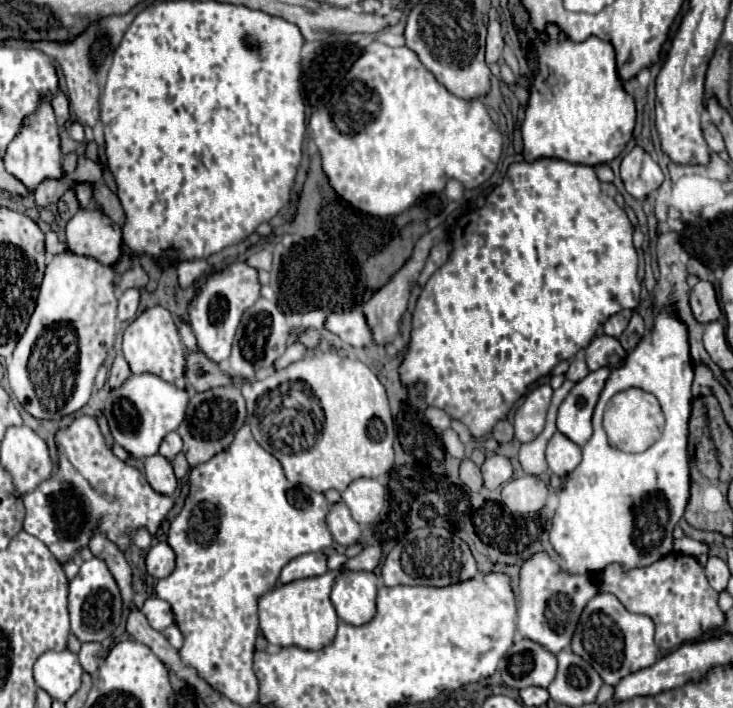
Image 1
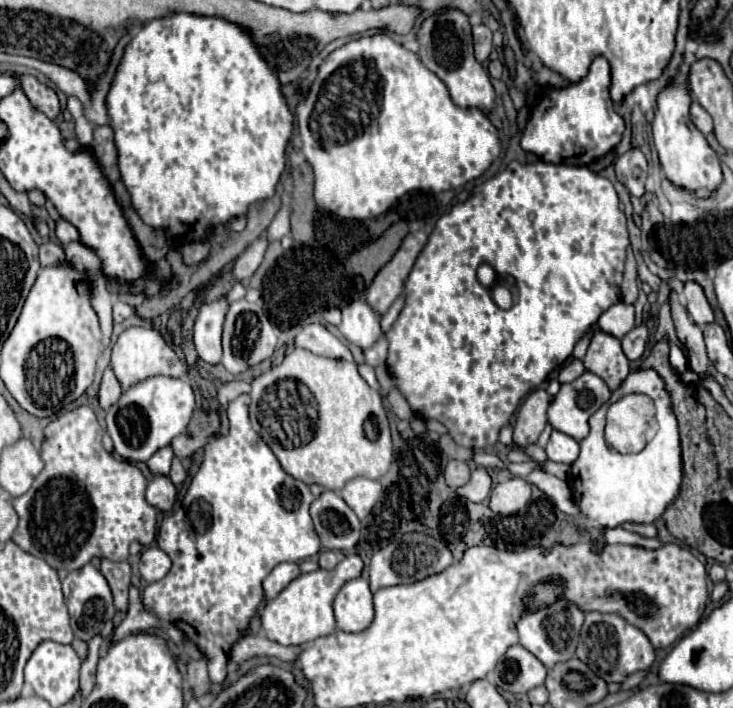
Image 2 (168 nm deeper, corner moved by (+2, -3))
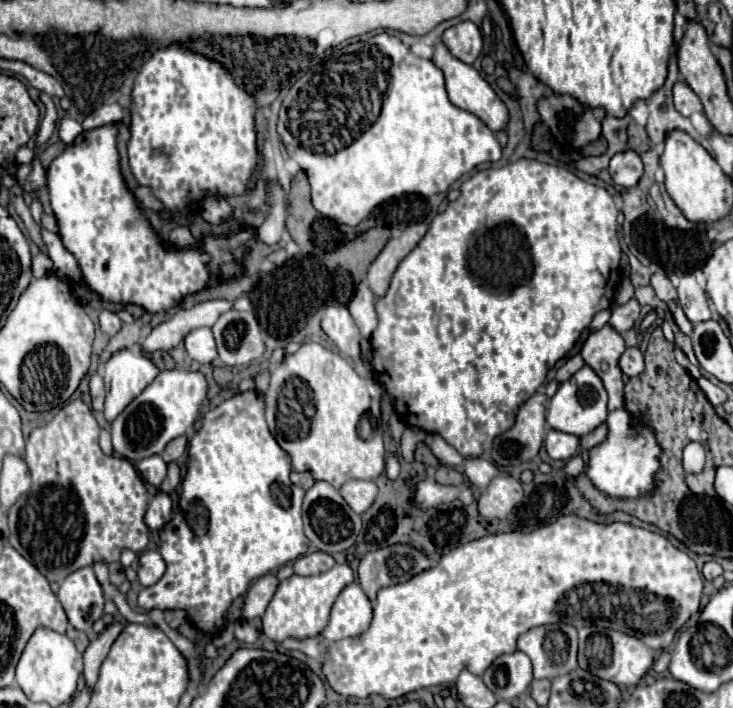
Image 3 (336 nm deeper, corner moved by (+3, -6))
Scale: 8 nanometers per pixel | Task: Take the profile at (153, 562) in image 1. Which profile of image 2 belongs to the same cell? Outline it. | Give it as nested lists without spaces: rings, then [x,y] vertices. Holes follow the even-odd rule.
[[[147,547],[147,549],[141,553],[139,571],[141,571],[141,577],[143,577],[147,583],[153,583],[153,581],[163,579],[169,569],[171,569],[171,559],[169,559],[169,555],[163,553],[159,547]]]

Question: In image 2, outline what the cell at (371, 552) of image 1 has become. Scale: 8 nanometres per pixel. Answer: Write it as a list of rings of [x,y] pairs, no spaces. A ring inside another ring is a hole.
[[[357,553],[347,555],[333,571],[317,569],[313,573],[303,573],[293,579],[275,599],[267,601],[261,623],[267,639],[277,641],[281,645],[303,645],[317,637],[329,635],[335,631],[335,617],[333,617],[333,597],[343,587],[343,583],[357,579],[361,575],[363,561]]]

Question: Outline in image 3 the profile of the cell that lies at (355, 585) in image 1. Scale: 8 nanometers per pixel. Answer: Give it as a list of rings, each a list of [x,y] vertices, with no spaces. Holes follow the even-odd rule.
[[[352,582],[336,598],[330,612],[330,624],[324,628],[322,638],[326,642],[336,642],[342,638],[360,636],[370,626],[370,620],[372,604],[362,592],[360,584]]]

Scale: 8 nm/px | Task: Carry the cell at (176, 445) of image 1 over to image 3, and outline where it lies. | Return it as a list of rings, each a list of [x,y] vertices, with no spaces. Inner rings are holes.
[[[150,456],[150,458],[138,462],[138,470],[150,484],[154,484],[158,488],[166,476],[166,462],[160,456]]]

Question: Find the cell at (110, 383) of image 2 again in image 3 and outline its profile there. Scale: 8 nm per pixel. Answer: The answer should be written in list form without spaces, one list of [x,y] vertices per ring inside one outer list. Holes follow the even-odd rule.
[[[92,374],[90,376],[90,394],[92,394],[92,408],[96,412],[102,412],[106,388],[104,388],[104,380],[102,380],[100,374]]]

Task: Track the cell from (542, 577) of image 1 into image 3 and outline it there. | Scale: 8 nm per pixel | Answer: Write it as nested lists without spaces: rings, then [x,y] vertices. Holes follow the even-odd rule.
[[[546,624],[524,632],[518,650],[532,658],[534,678],[554,678],[578,666],[578,630],[570,624]]]

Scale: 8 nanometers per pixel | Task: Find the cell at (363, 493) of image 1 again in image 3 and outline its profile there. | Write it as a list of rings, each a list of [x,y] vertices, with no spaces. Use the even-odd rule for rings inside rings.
[[[350,480],[340,488],[340,492],[342,492],[342,498],[346,500],[346,504],[350,504],[350,508],[354,508],[354,512],[362,514],[374,502],[378,488],[376,488],[374,482]]]

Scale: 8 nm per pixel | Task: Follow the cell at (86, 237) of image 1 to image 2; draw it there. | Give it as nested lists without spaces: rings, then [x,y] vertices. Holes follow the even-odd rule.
[[[57,219],[57,221],[55,221],[55,233],[57,233],[57,239],[59,239],[61,243],[79,241],[77,229],[75,229],[71,223],[67,223],[65,219]]]

